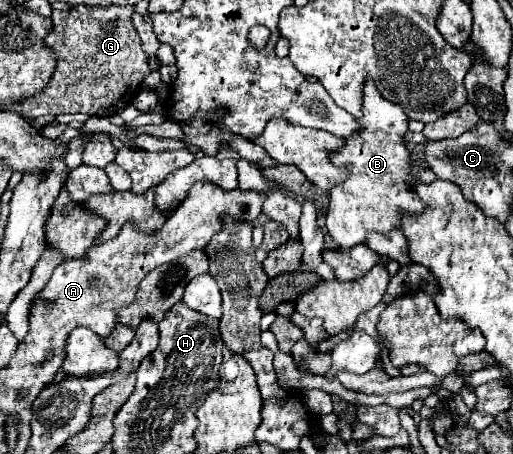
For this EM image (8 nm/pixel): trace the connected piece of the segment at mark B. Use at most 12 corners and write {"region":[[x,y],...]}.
{"region":[[368,77],[360,129],[330,155],[328,233],[344,253],[424,209],[408,117]]}

